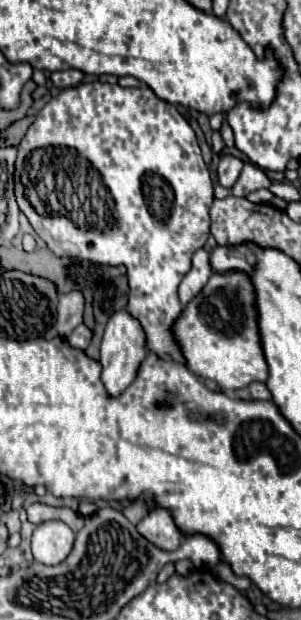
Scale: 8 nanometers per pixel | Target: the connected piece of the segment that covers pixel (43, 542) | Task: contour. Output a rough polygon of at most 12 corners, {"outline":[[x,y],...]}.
{"outline":[[53,520],[37,526],[31,548],[37,562],[57,566],[75,534]]}

